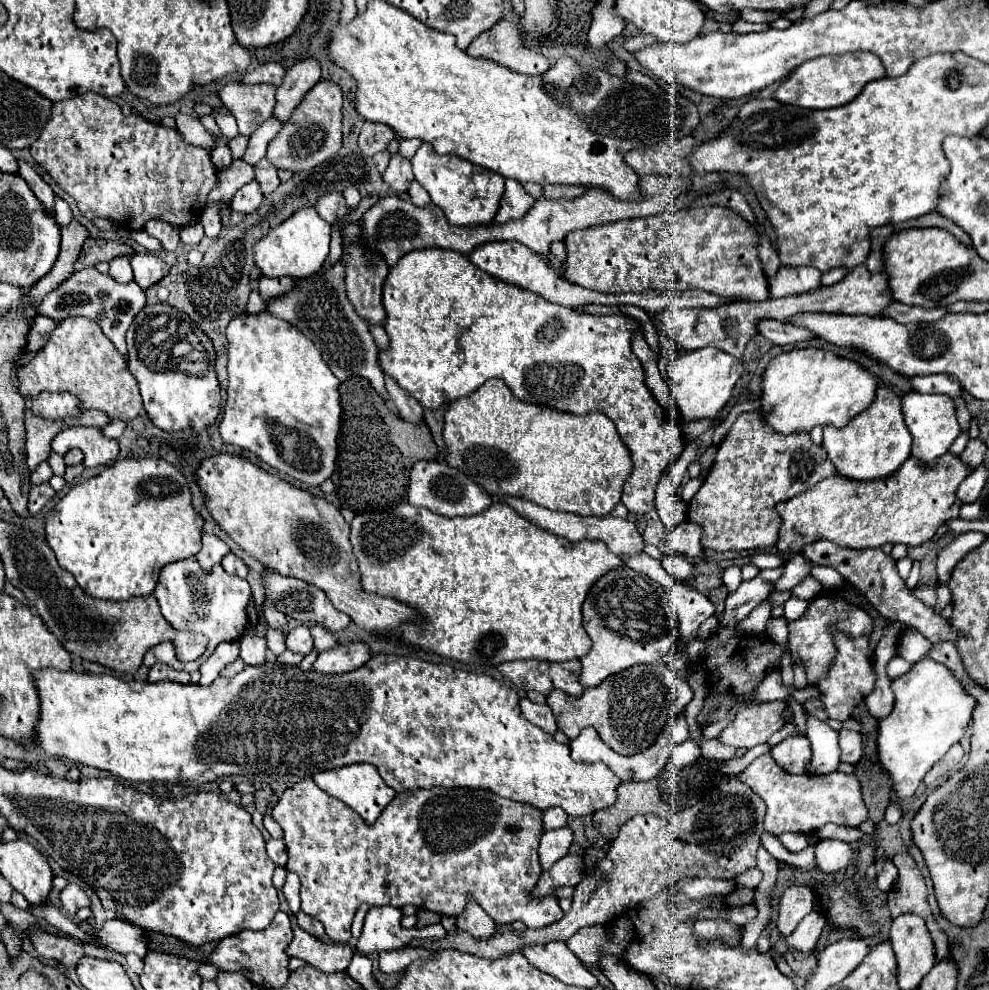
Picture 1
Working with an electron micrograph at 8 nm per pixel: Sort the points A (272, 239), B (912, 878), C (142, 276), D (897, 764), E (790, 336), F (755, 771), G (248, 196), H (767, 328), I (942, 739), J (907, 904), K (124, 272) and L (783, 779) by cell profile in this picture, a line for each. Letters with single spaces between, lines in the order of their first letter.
A
B J
C
D I
E H
F L
G
K

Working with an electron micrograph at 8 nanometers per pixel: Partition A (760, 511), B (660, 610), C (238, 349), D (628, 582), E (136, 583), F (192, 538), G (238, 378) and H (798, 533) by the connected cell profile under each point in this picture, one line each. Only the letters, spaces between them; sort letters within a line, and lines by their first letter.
A
B D
C G
E F
H

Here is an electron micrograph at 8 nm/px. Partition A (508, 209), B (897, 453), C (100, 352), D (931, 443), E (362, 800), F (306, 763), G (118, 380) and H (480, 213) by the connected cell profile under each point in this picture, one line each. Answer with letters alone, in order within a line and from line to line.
A
B
C G
D
E
F
H

